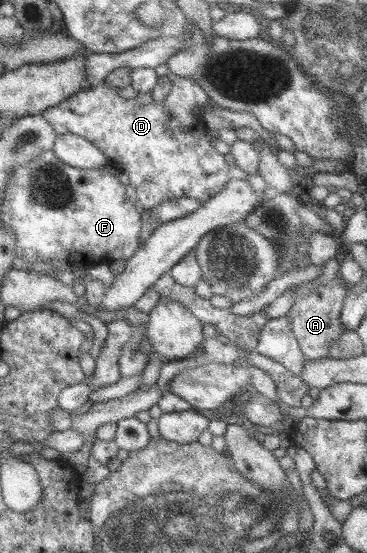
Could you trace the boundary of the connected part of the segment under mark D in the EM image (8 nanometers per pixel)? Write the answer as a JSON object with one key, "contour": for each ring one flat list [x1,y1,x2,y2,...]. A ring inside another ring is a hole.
{"contour":[[171,73,166,76,171,89,161,103,151,100,149,104,139,104,135,98,123,99,117,95,116,87,103,81,69,96,41,113,56,135,69,133,95,145,108,159,108,167,127,177,127,185,135,189,133,202,139,211,149,210,169,199,189,198,198,202,207,201,209,197,219,193,229,181,229,166,223,160,223,154,213,149,202,118,193,113,193,109,208,105,211,99,195,81]]}

